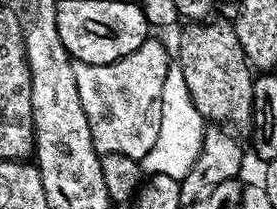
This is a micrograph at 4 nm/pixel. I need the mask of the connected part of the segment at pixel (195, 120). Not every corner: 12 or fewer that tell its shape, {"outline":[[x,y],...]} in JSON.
{"outline":[[168,68],[161,131],[143,156],[147,175],[182,182],[203,149],[205,119]]}

